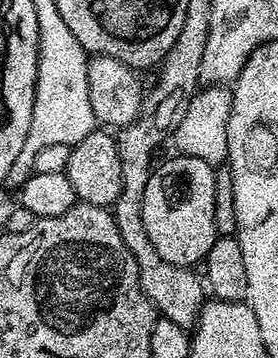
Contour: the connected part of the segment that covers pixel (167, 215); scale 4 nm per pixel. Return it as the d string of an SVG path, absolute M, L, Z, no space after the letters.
M172 155L169 161L164 161L153 168L150 175L150 183L146 183L146 195L142 195L142 223L146 223L146 235L150 235L150 243L154 243L154 251L166 259L166 263L174 263L185 267L196 267L208 256L210 247L214 247L216 242L216 228L214 227L214 183L216 182L216 169L213 166L202 163L202 159L185 157L183 155Z

